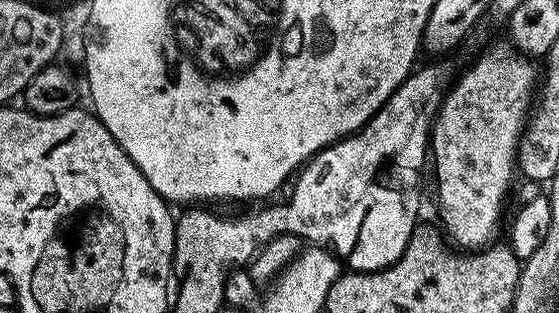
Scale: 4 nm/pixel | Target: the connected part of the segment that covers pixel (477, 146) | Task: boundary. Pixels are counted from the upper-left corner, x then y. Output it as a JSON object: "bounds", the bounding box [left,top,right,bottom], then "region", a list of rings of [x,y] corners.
{"bounds":[428,44,540,251],"region":[[[509,44],[484,51],[453,79],[434,118],[428,154],[431,159],[434,157],[438,218],[445,237],[463,251],[483,249],[497,239],[494,237],[498,234],[502,205],[516,175],[518,146],[526,132],[540,82],[539,67],[537,70],[530,62],[533,61],[527,55]]]}

